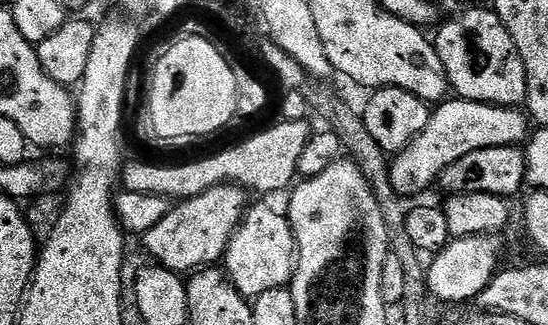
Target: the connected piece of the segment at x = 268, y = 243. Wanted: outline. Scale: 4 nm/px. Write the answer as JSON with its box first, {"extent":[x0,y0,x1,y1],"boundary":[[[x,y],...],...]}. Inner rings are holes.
{"extent":[225,204,297,299],"boundary":[[[252,204],[235,228],[225,254],[225,272],[242,297],[254,299],[265,291],[290,286],[297,246],[286,216],[271,205]]]}

